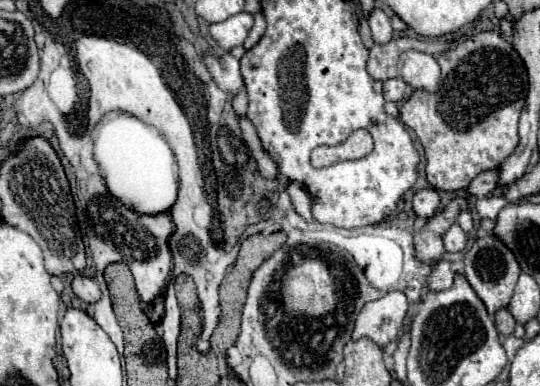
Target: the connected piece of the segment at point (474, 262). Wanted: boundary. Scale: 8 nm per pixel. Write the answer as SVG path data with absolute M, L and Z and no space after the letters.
M492 234L480 236L474 242L474 246L470 248L470 252L466 252L464 264L466 264L466 278L470 278L470 286L480 296L480 300L486 304L490 316L494 316L496 310L506 308L510 304L514 286L520 276L520 266L516 262L514 254L496 236L492 236Z

